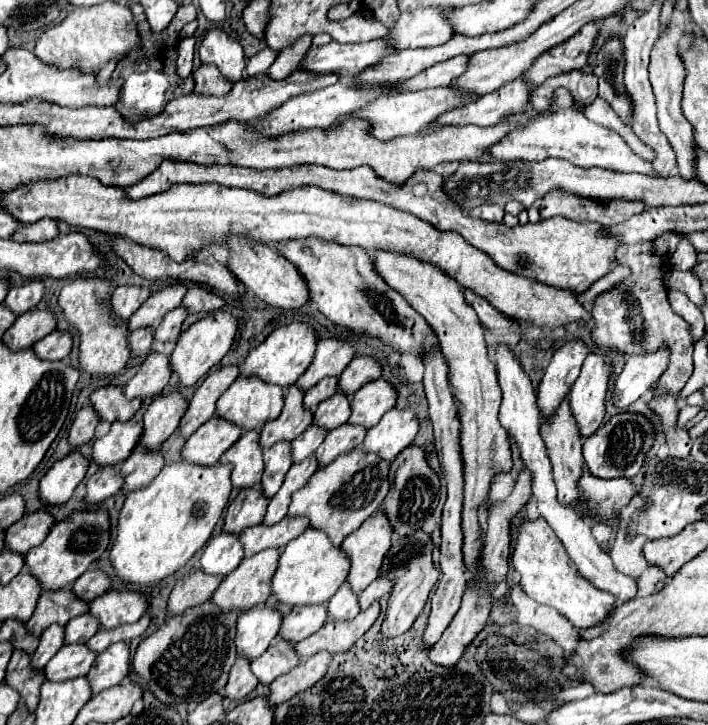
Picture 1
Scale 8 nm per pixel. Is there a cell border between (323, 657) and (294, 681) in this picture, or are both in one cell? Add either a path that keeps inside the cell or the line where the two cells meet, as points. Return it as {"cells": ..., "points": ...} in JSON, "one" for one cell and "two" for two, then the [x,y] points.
{"cells":"one","points":[[307,669]]}

